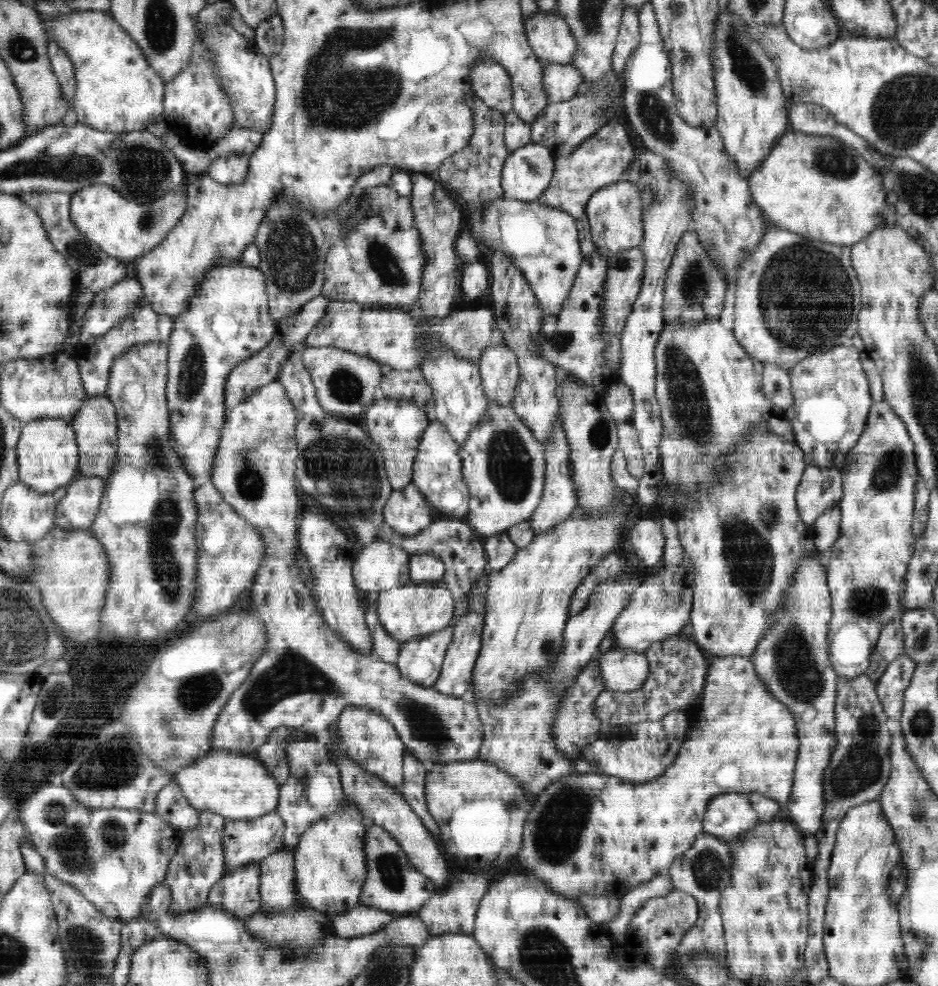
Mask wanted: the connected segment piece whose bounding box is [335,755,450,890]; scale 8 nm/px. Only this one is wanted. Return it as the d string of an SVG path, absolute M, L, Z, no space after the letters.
M338 755L335 763L339 768L341 785L345 799L350 806L360 809L360 814L366 818L372 818L375 825L381 826L401 845L409 862L421 874L430 879L437 889L442 889L450 880L447 856L440 847L438 838L429 832L420 817L414 813L414 809L406 802L403 793L398 793L394 787L390 787L384 779L378 775L362 769L362 765Z

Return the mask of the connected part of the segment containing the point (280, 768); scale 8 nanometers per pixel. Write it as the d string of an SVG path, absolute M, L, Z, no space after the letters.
M277 726L269 734L268 740L256 750L255 756L266 765L270 775L274 775L281 785L290 776L286 750L291 739L291 733L297 731L300 733L300 737L308 737L303 730L296 730L296 728L288 726Z

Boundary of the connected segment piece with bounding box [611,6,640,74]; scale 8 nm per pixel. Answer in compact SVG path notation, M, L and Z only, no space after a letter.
M625 8L619 28L616 46L611 60L611 69L621 74L630 55L640 42L639 12L635 8Z

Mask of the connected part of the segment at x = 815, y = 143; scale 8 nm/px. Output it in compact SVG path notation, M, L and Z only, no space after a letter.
M796 131L786 133L747 180L752 201L760 207L767 222L808 239L852 246L864 240L873 230L880 229L884 222L891 223L896 214L896 205L886 201L886 189L880 173L854 148L840 142L838 138L812 136Z

